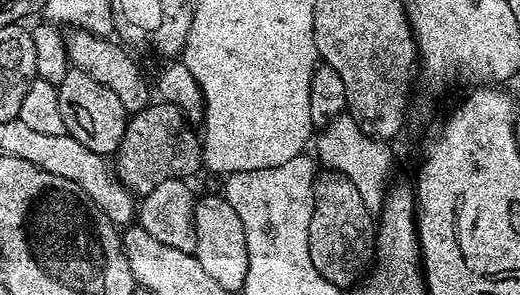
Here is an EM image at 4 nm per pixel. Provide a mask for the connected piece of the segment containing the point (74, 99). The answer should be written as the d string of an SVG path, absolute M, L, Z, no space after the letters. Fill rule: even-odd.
M76 68L69 69L67 76L63 76L56 88L65 133L79 140L83 148L91 148L91 152L106 156L116 155L127 125L127 112L123 104L119 104L119 96L115 96L111 88L99 84L95 76L87 76L87 72Z

